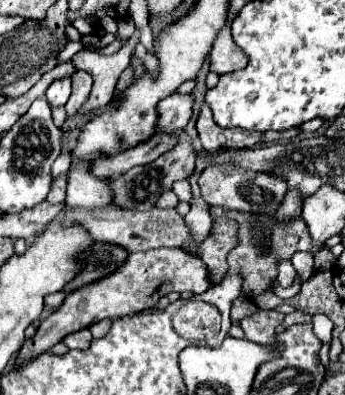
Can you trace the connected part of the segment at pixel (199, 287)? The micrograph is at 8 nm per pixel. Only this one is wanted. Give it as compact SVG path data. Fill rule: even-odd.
M152 249L146 253L130 253L128 261L118 269L118 273L110 273L108 277L104 277L104 281L84 285L84 289L76 289L76 293L70 293L62 307L40 323L36 335L32 339L26 339L20 351L20 359L34 359L50 351L68 333L76 333L102 319L120 319L152 309L168 293L206 293L210 285L212 283L208 281L204 263L198 257L184 253L182 249Z

